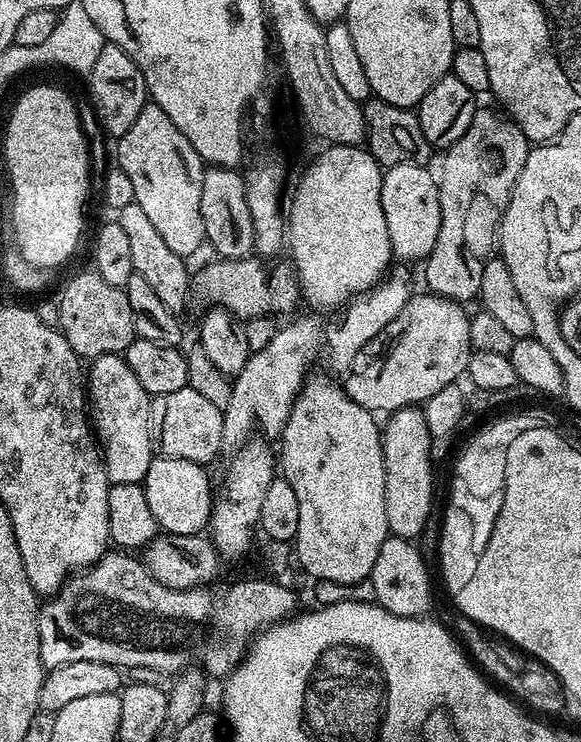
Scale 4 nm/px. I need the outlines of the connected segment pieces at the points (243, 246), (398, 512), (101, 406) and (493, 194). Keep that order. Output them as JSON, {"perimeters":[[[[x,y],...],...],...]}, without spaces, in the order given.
{"perimeters":[[[[205,167],[202,178],[202,226],[205,241],[217,257],[226,260],[243,260],[253,255],[254,222],[250,222],[250,210],[246,207],[244,177],[236,168]]],[[[419,407],[400,408],[387,417],[388,425],[382,428],[384,442],[384,469],[386,470],[386,522],[391,535],[403,540],[415,541],[424,532],[428,519],[432,516],[432,443],[434,437],[424,421],[424,413]]],[[[102,354],[86,368],[86,404],[90,409],[90,423],[102,449],[104,469],[112,484],[143,485],[146,470],[154,458],[152,438],[153,397],[138,382],[134,370],[125,362],[123,355]]],[[[478,110],[474,114],[470,126],[466,126],[466,134],[443,153],[444,161],[438,171],[438,242],[434,242],[434,250],[423,261],[422,268],[427,291],[448,300],[469,302],[479,297],[484,263],[493,259],[497,251],[500,220],[530,151],[530,141],[519,126],[507,115],[496,112]]]]}

